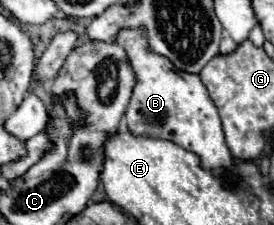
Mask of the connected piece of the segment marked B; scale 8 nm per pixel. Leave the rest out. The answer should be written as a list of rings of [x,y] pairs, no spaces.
[[[120,29],[114,43],[126,49],[136,75],[132,99],[124,115],[128,131],[136,133],[136,137],[160,137],[174,141],[176,145],[196,153],[206,169],[232,165],[232,155],[224,141],[220,115],[216,113],[216,105],[212,105],[200,75],[188,73],[188,79],[192,77],[192,83],[188,83],[184,73],[176,73],[176,67],[172,61],[168,61],[168,57],[160,57],[148,49],[148,37],[144,37],[140,29]]]

